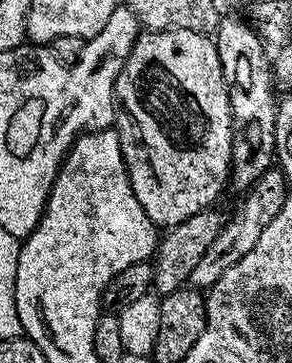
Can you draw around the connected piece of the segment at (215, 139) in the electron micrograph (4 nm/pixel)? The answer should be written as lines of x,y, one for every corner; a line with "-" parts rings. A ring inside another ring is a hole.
152,30
140,33
138,40
133,44
131,55
127,58
125,68
115,81
115,101
121,111
117,118
117,129
123,159
127,162
127,174
131,178
133,192
137,196
137,200
141,200
141,208
145,208
149,220
153,220
156,227
170,228
181,224
181,220
189,220
189,216
208,209
214,203
211,201
222,192
223,186
225,190
231,177
231,160
235,152
233,140
236,131
231,120
231,101
223,79
221,60
217,56
214,41
208,35
188,30

